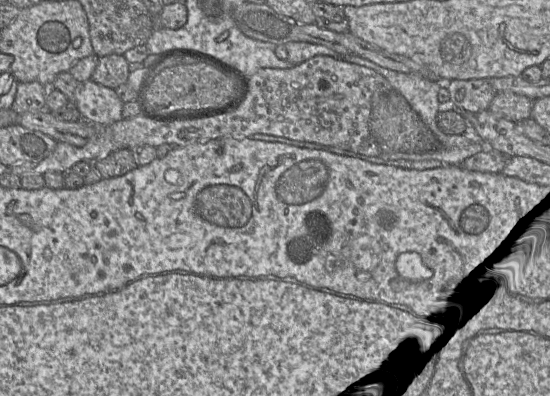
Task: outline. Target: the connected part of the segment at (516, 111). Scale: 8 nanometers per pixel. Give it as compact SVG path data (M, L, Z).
M501 92L496 94L488 110L497 117L518 123L531 116L533 102L523 95L512 92Z

